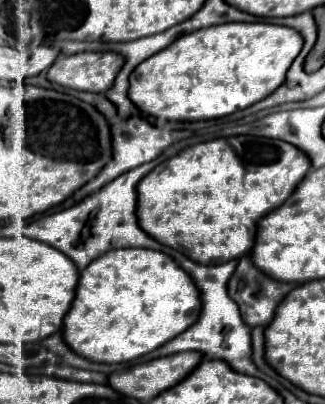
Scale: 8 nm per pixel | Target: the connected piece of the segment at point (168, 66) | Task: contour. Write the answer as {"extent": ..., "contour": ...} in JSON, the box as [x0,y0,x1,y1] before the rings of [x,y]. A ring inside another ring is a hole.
{"extent":[129,23,301,121],"contour":[[[223,23],[205,27],[179,37],[167,49],[143,61],[129,77],[129,97],[143,113],[167,121],[201,121],[225,117],[269,97],[269,93],[277,89],[281,81],[285,81],[285,69],[289,69],[297,53],[301,53],[301,37],[297,37],[297,33],[285,25]]]}

